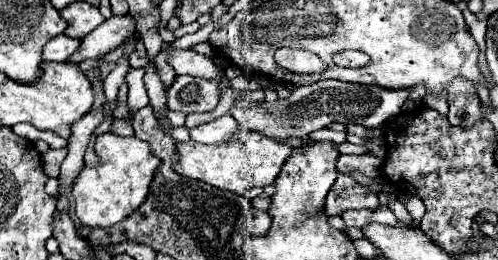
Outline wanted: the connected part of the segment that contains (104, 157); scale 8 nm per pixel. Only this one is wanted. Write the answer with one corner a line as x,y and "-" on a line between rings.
107,132
95,140
93,148
99,162
81,170
73,182
71,196
75,202
75,216
81,220
81,224
89,228
107,228
115,222
121,222
121,218
127,218
137,206
141,206
145,194
149,194
153,170
157,170
161,160
155,158
149,150
149,144
137,136
117,136

